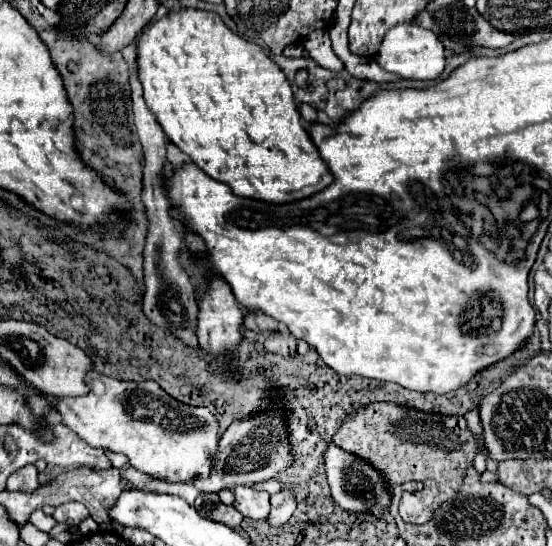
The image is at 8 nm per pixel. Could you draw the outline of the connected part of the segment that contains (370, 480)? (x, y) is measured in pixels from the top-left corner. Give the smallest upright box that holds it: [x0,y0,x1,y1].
[326,444,390,516]

